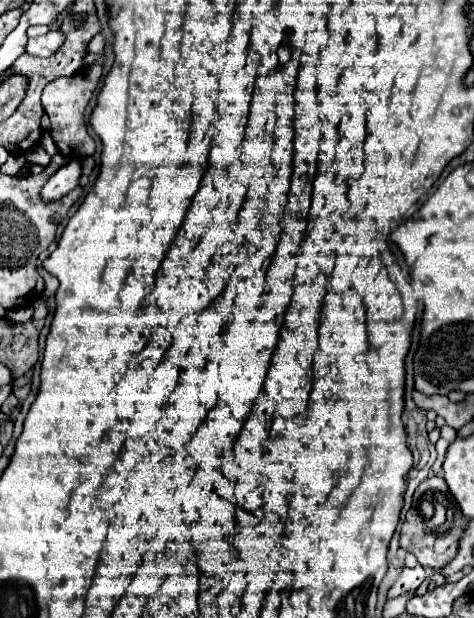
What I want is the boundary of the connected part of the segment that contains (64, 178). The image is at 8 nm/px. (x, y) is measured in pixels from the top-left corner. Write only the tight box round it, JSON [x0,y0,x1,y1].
[41,160,81,200]

